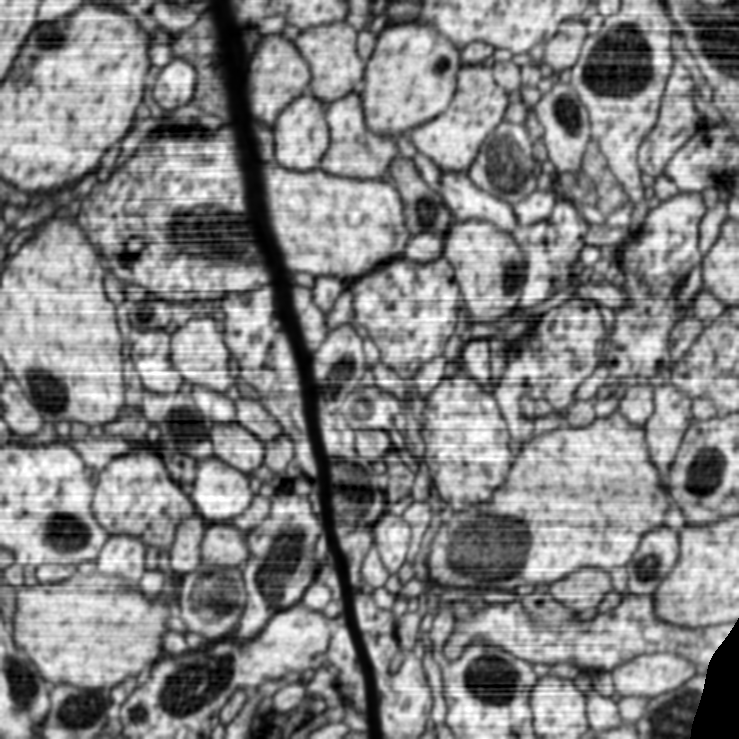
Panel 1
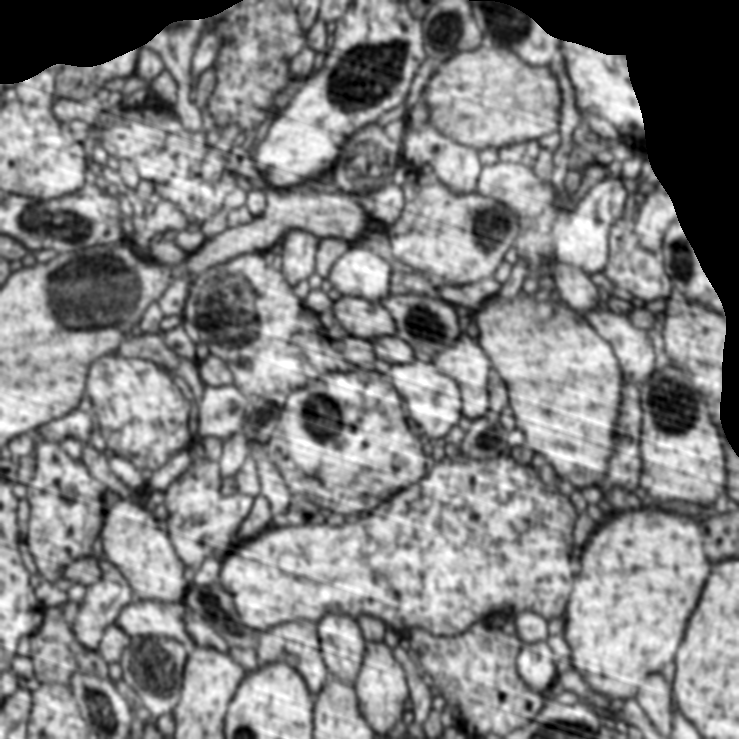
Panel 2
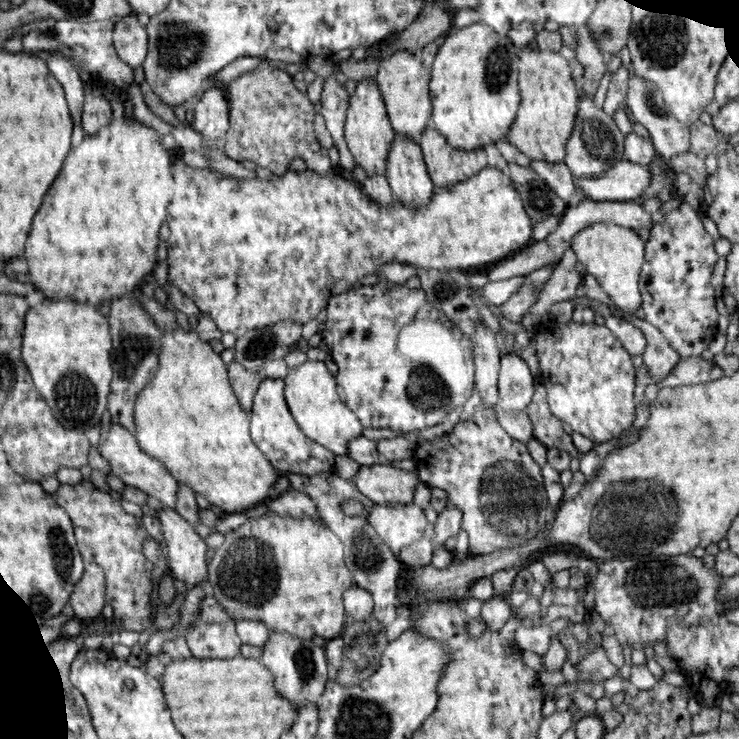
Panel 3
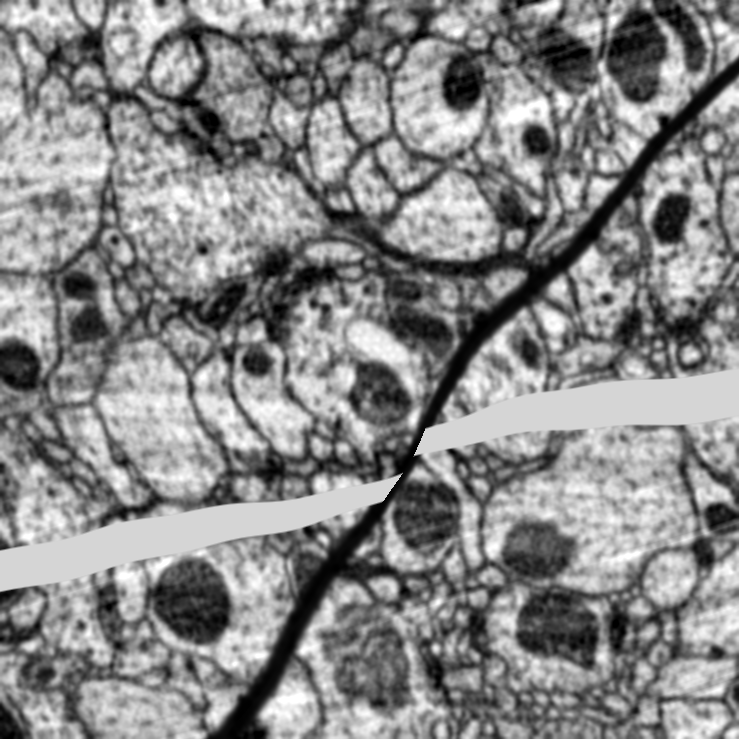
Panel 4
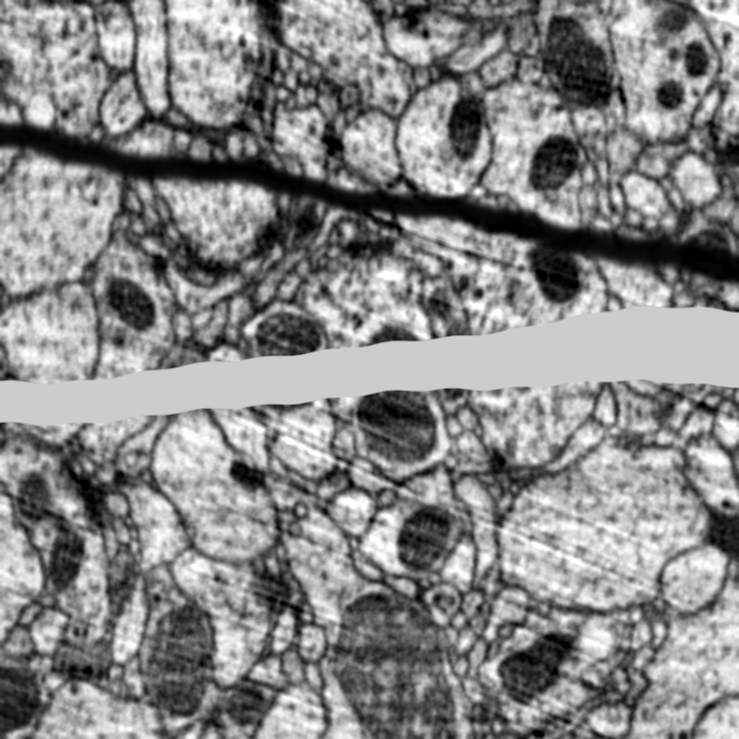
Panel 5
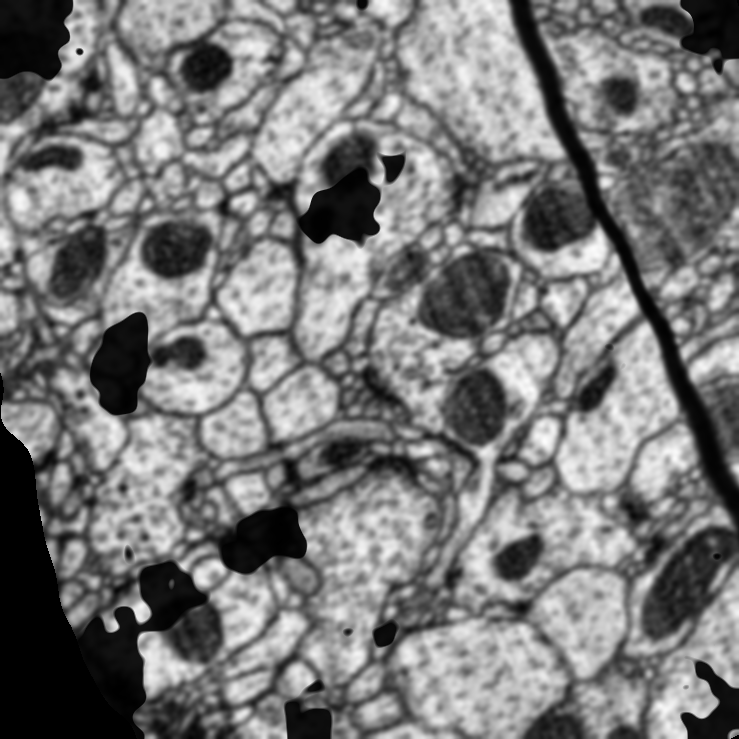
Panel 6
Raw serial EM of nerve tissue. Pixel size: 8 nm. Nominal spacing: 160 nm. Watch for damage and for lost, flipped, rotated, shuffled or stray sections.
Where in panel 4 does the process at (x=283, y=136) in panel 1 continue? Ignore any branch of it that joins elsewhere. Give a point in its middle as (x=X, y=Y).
(x=375, y=198)

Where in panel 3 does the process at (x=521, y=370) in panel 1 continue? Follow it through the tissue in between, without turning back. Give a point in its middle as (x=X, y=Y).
(x=677, y=289)

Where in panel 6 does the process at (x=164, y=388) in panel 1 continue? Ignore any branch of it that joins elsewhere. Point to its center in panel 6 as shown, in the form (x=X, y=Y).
(x=544, y=433)

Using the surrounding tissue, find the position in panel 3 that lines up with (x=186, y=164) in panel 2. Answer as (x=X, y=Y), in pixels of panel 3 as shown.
(x=549, y=639)

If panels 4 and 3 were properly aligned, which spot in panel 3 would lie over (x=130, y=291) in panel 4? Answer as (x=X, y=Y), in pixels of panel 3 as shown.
(x=188, y=324)

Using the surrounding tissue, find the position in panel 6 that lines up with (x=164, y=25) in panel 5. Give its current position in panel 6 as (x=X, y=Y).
(x=206, y=667)

